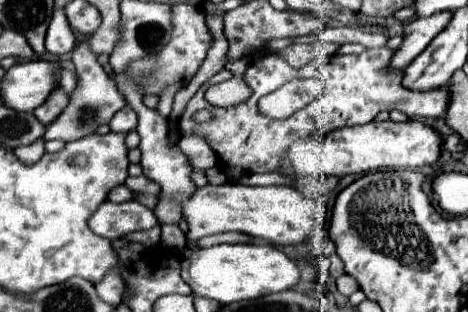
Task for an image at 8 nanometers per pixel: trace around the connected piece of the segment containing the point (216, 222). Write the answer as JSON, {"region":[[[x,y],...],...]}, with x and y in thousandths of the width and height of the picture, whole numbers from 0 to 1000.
{"region":[[[447,590],[438,603],[425,603],[400,647],[391,647],[391,692],[404,712],[400,776],[412,782],[412,795],[404,801],[425,801],[421,769],[464,744],[519,744],[532,756],[562,763],[592,788],[613,788],[613,782],[643,782],[669,737],[690,731],[699,692],[699,635],[694,628],[656,635],[626,596],[519,596],[519,590],[451,596]]]}

